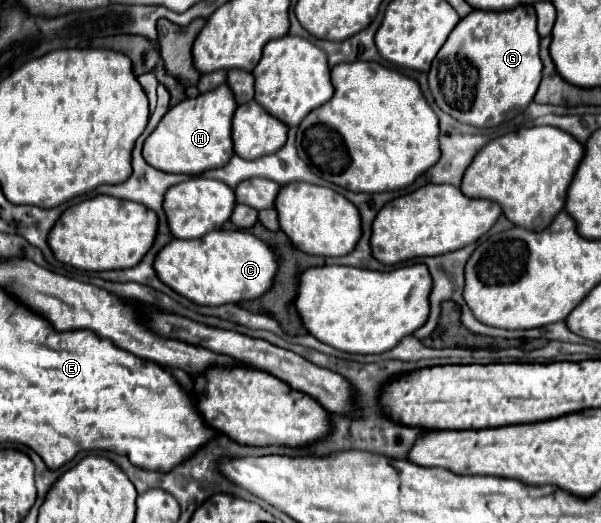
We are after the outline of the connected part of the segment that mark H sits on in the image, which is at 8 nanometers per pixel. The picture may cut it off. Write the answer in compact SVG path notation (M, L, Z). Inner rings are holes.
M227 84L207 94L199 94L197 98L181 100L161 118L155 132L145 140L143 158L157 170L189 176L197 176L205 170L225 166L235 154L231 138L231 120L235 110L237 102Z

